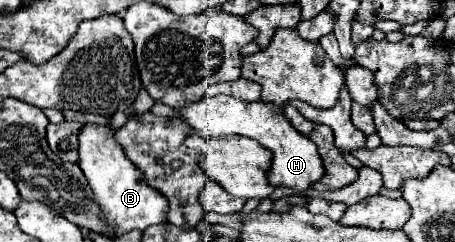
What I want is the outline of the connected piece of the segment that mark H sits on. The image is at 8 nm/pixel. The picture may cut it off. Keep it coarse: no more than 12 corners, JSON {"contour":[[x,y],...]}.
{"contour":[[204,96],[178,112],[206,140],[240,134],[272,152],[266,178],[306,198],[316,144],[270,104]]}

